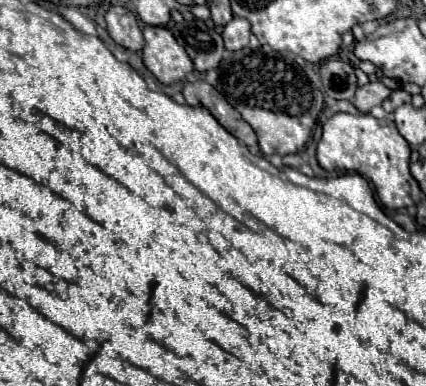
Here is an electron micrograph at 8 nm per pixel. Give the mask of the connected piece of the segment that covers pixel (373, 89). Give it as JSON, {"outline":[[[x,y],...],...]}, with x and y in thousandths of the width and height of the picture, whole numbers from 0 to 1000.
{"outline":[[[866,212],[866,218],[838,228],[829,269],[838,285],[866,290],[876,275],[890,275],[913,244],[918,244],[918,233],[908,223],[899,223],[894,212]]]}

